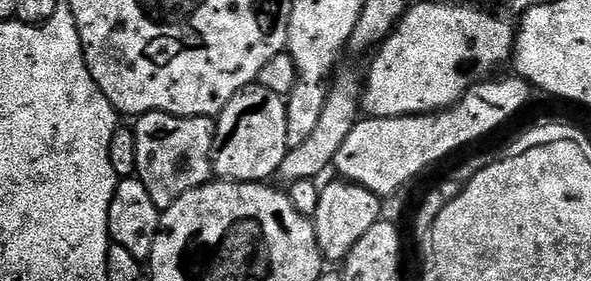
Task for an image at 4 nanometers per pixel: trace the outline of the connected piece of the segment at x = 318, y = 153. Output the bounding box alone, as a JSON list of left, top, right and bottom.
[278,74,361,184]

